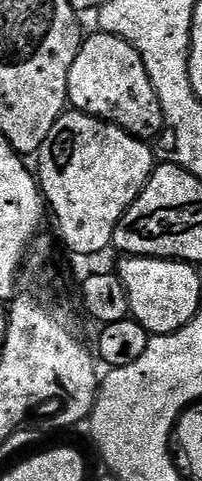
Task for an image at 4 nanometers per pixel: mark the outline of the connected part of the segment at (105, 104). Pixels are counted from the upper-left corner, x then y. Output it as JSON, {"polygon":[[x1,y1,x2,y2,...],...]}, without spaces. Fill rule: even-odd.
{"polygon":[[101,32,83,41,76,60,72,60,72,72,68,72,68,102,81,114,90,114,102,122,110,122,136,138,154,140,164,129,164,116,160,108,160,100,156,96,156,88,152,88,152,80,148,76,148,68,144,68,144,60,140,60,140,52,132,48,120,36,112,36]]}

